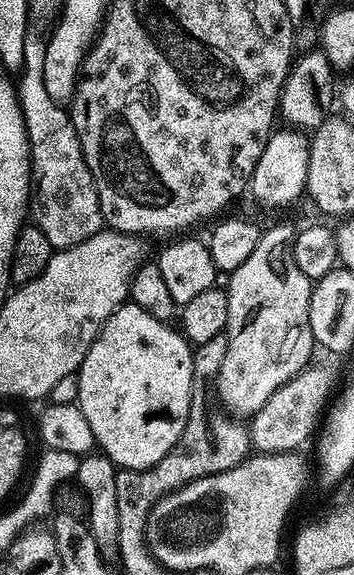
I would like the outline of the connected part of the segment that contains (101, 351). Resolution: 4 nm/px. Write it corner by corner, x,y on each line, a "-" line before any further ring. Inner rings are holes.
131,302
121,304
120,309
114,314
110,314
108,321
100,327
100,332
94,338
94,342
88,348
88,353
84,355
84,360
80,364
78,373
80,377
80,381
78,382
78,394
80,398
78,403
82,414
86,414
86,422
90,422
90,430
94,430
94,438
96,439
99,451
111,459
114,465
120,468
149,468
150,466
154,466
154,462
158,462
158,458
162,458
171,450
174,442
178,442
178,438
186,426
188,417
193,415
194,412
194,405
190,398
193,351
193,345
189,344
171,323
146,314
146,310
142,310
142,306

